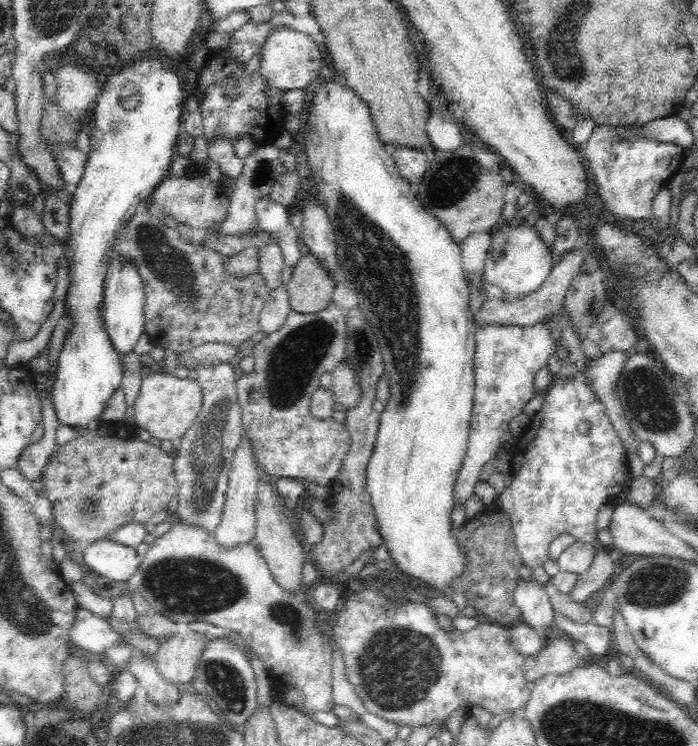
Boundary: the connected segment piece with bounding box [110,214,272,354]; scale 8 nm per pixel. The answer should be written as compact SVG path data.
M136 214L128 220L124 230L118 236L118 244L110 258L124 256L126 260L134 260L138 266L138 274L144 284L146 304L144 318L146 328L152 334L152 340L162 350L172 350L174 354L192 350L204 344L224 344L240 350L240 346L254 338L260 332L260 314L270 300L270 288L266 286L260 272L254 272L248 278L232 278L226 274L226 258L210 248L198 244L186 244L176 228L168 228L160 218L150 214Z

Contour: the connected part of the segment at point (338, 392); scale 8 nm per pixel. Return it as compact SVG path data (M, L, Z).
M346 360L332 372L334 384L332 384L332 396L334 396L334 404L340 404L348 410L354 410L356 404L360 404L360 386L356 382L356 374L354 370L350 370L350 366L346 364Z

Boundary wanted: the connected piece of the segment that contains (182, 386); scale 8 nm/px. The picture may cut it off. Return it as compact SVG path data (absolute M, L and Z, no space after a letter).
M154 368L154 372L142 380L142 388L134 404L134 424L140 430L148 430L158 440L172 442L174 438L182 438L188 432L188 428L198 418L200 410L202 388L196 380L182 380L162 368Z

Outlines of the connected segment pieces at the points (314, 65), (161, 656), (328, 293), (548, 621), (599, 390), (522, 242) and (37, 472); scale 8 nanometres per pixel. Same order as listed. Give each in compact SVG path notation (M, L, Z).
M288 26L274 28L262 46L260 74L272 88L278 88L282 92L304 90L310 84L316 84L320 78L320 68L322 68L322 56L320 56L318 42Z
M176 632L164 644L160 644L152 660L166 682L190 688L192 680L196 678L198 660L206 642L208 638L200 632L190 632L186 636Z
M308 252L292 268L292 280L288 282L290 310L298 314L316 314L332 304L336 288L336 278Z
M534 578L518 580L514 590L516 606L522 614L522 622L542 632L544 636L554 634L554 606L550 602L546 586L540 586Z
M610 352L610 354L600 356L598 360L590 360L590 370L586 370L586 372L584 372L584 380L586 380L586 384L594 390L594 396L596 396L596 398L598 398L598 400L606 406L608 418L610 418L612 426L616 428L616 432L620 434L620 440L622 440L622 444L624 444L628 472L630 472L630 476L632 476L632 478L638 478L638 476L642 476L642 474L644 474L646 462L644 462L644 460L640 458L640 454L638 454L638 444L640 444L640 440L638 440L638 438L634 436L634 432L630 430L630 422L628 422L628 418L626 418L624 410L622 410L622 404L620 404L620 400L618 400L618 394L616 394L616 384L618 384L620 374L624 372L624 366L626 366L628 358L630 358L630 354L628 354L628 352Z
M510 220L500 224L492 232L492 244L484 260L484 282L488 286L498 286L512 300L526 298L540 290L554 268L554 254L548 244L542 242L532 220Z
M42 392L40 396L42 396L40 402L42 402L42 418L44 418L44 436L38 444L28 446L18 460L20 474L28 484L44 478L44 470L52 458L52 452L56 450L56 432L60 428L60 420L52 406L52 394Z

